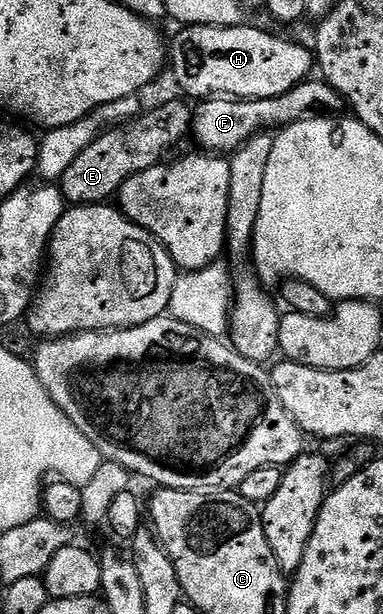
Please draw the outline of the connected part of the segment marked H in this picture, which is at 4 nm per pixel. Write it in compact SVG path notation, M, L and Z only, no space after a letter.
M185 26L170 43L170 71L176 83L196 101L213 97L273 99L305 82L314 71L314 55L300 43L279 39L256 27Z

